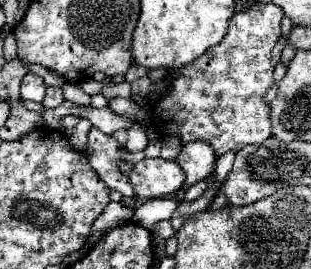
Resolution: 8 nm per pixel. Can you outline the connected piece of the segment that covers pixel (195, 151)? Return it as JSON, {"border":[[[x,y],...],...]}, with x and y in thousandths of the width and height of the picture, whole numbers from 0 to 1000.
{"border":[[[605,528],[585,543],[585,565],[572,572],[566,602],[585,617],[598,647],[592,691],[617,691],[688,639],[695,572],[682,543],[669,543],[669,528]]]}

